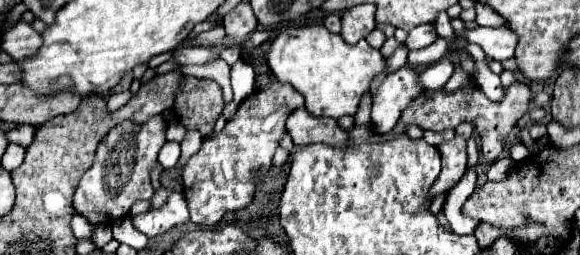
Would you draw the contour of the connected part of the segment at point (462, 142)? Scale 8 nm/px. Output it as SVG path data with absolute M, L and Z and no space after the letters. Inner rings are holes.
M455 135L451 141L443 141L439 145L439 153L443 159L443 169L437 183L431 187L433 197L449 191L463 177L467 169L467 139L463 135Z

